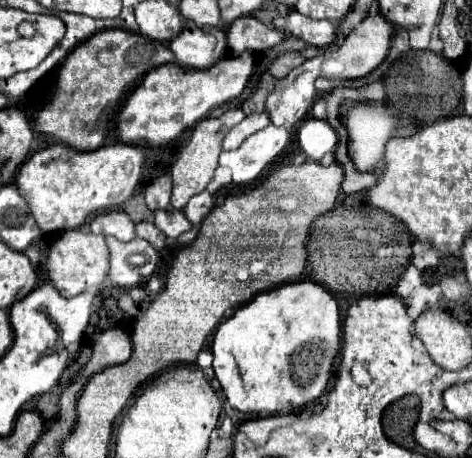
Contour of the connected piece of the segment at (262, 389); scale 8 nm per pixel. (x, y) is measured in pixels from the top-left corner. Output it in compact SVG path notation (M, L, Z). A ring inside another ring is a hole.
M310 280L256 294L218 326L212 342L214 372L230 406L258 416L288 414L322 396L338 350L336 296Z

